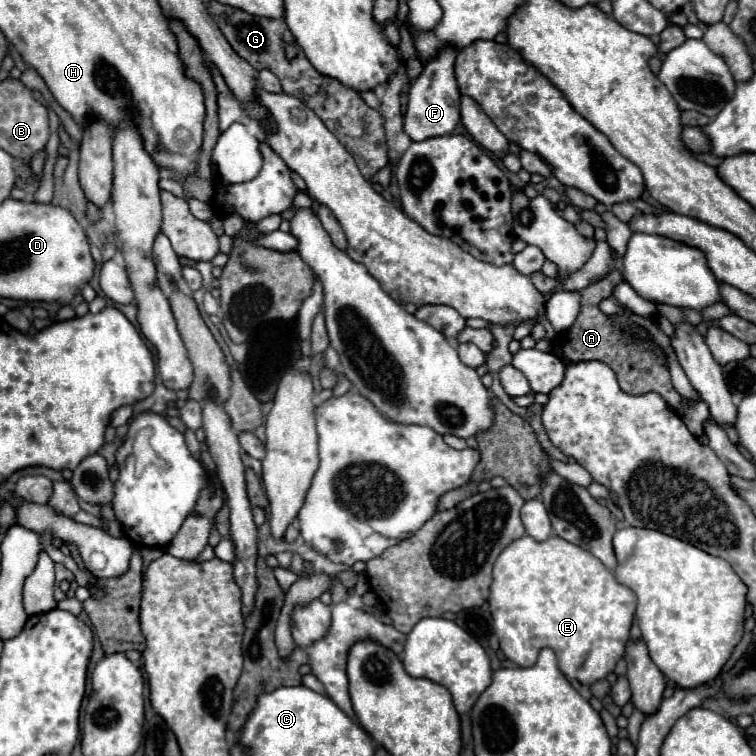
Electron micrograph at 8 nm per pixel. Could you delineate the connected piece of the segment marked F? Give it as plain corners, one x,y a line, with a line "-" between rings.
454,46
440,48
438,54
426,62
424,72
410,84
404,130
414,142
434,138
434,136
446,136
460,122
460,90
454,78
456,54
458,50

